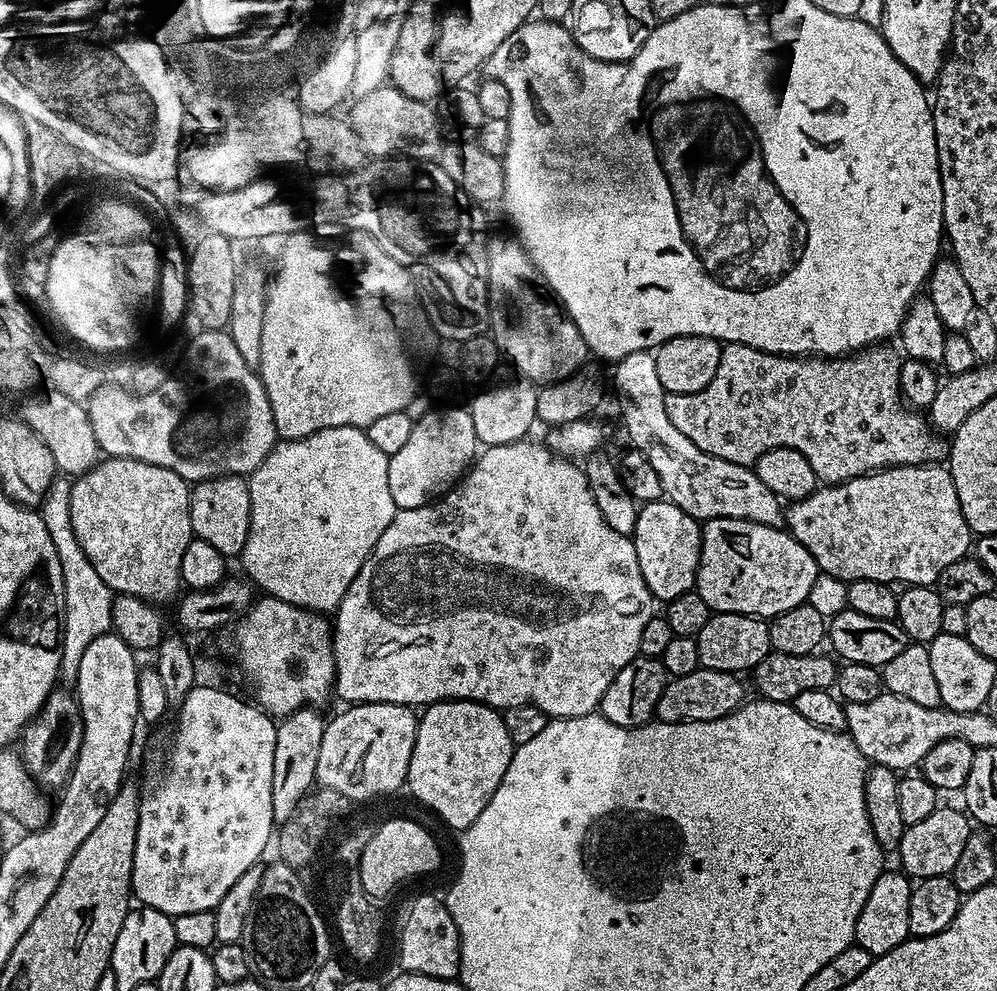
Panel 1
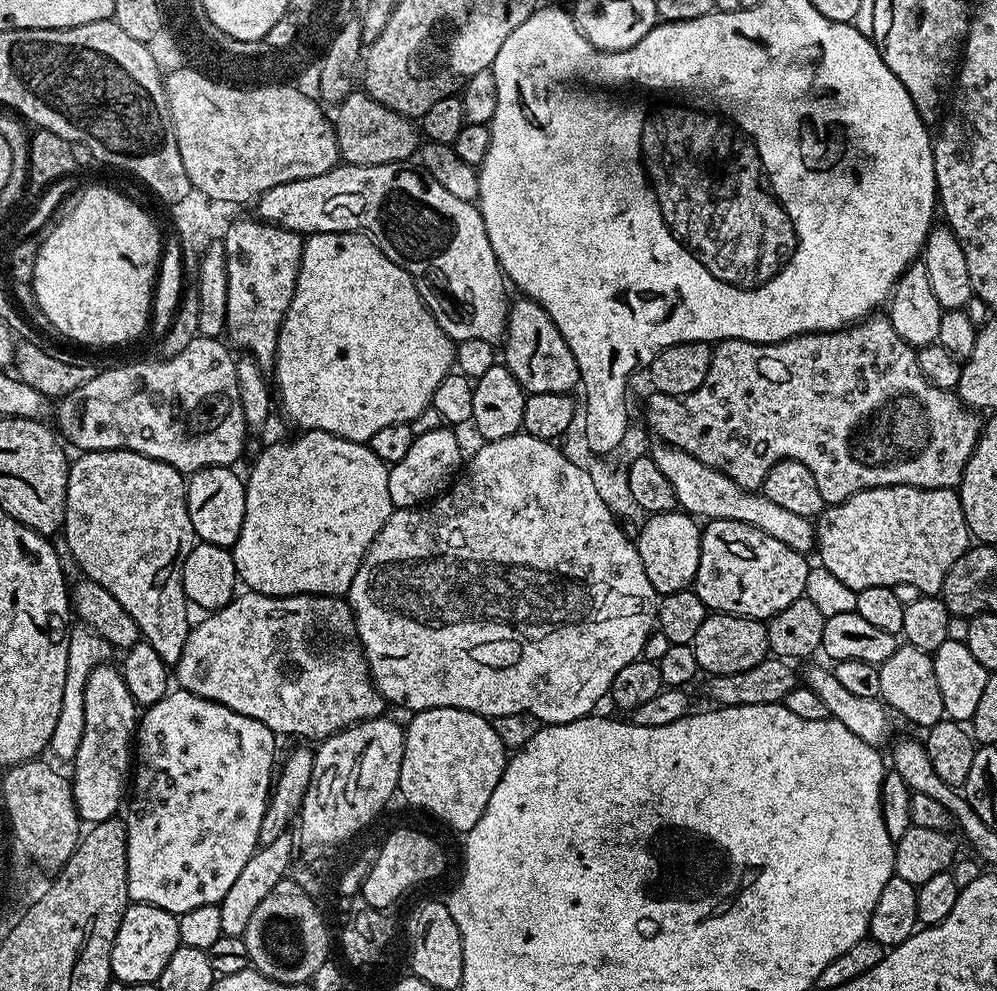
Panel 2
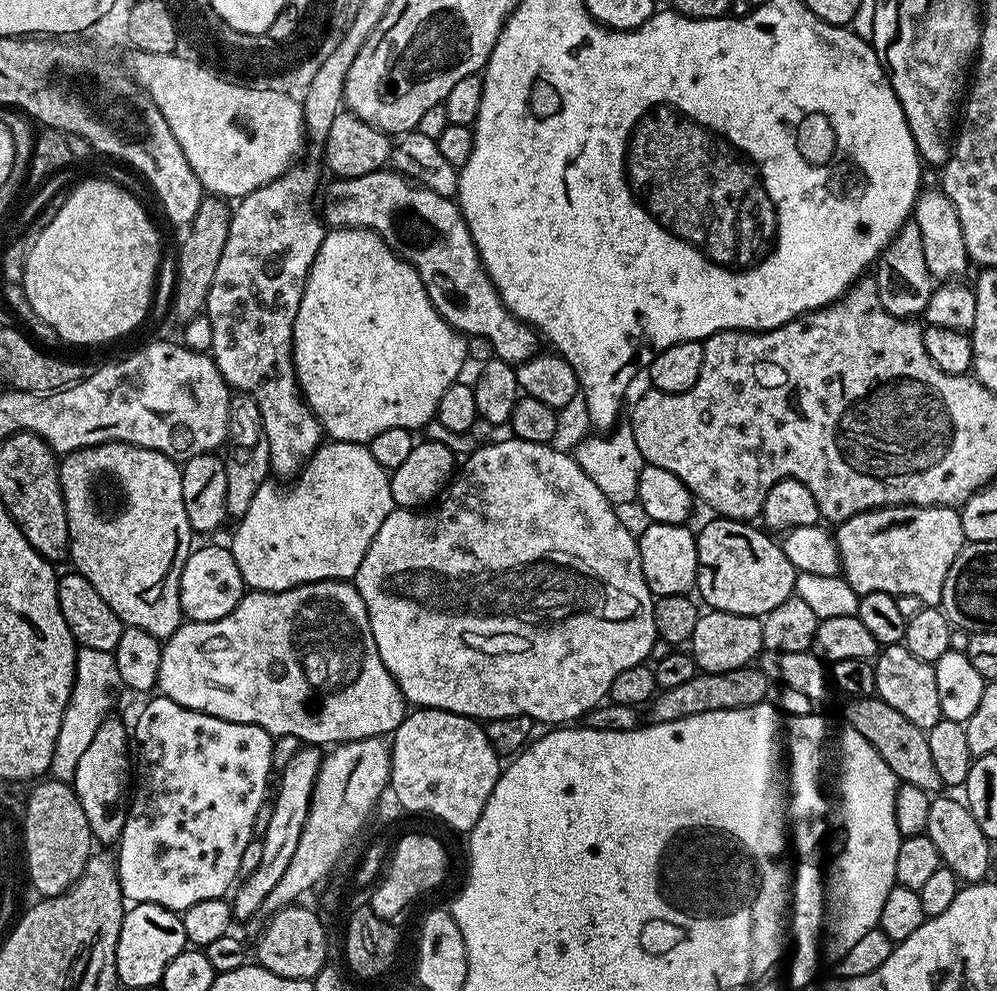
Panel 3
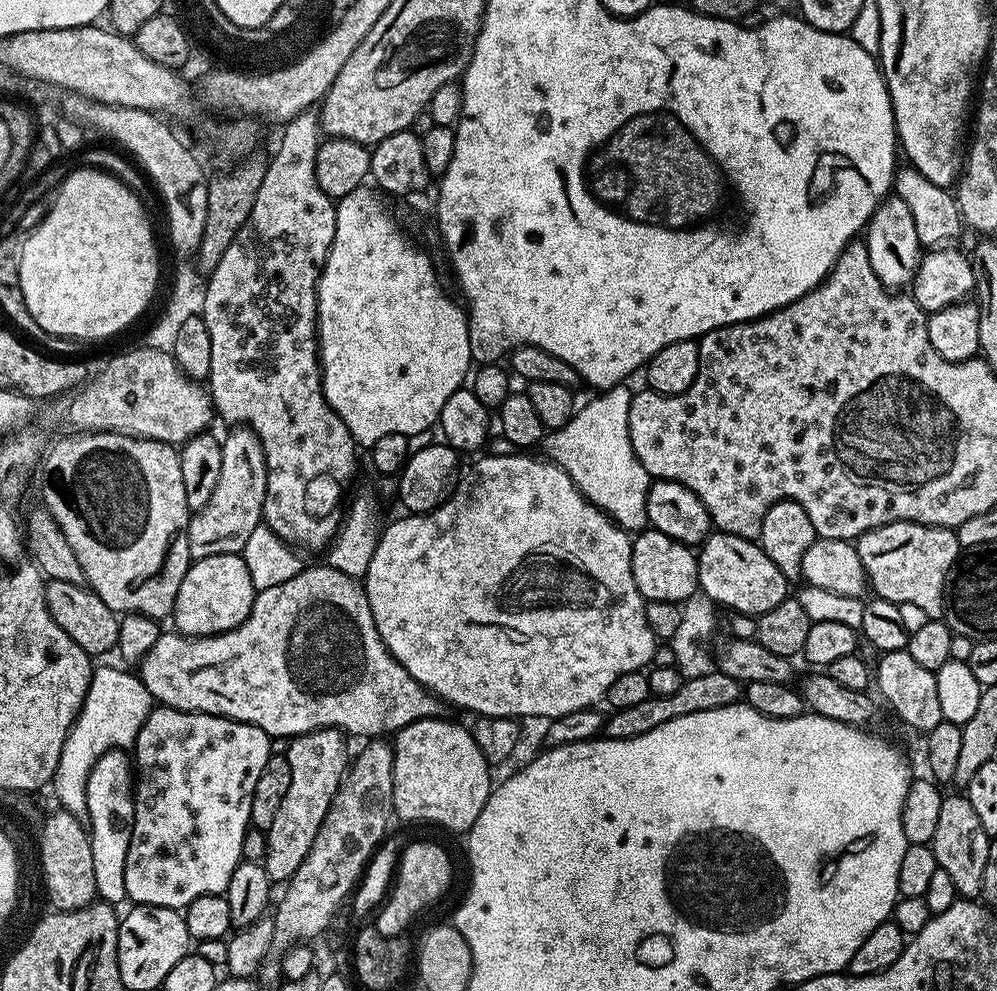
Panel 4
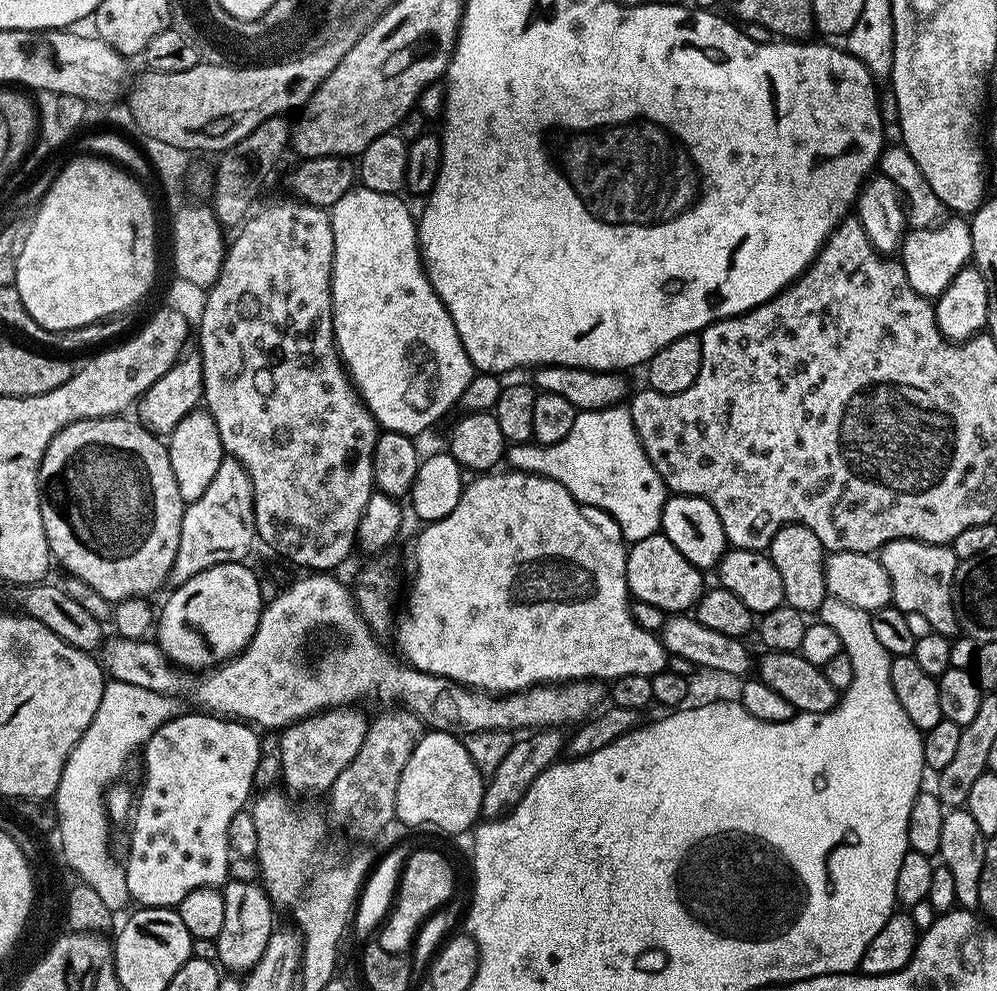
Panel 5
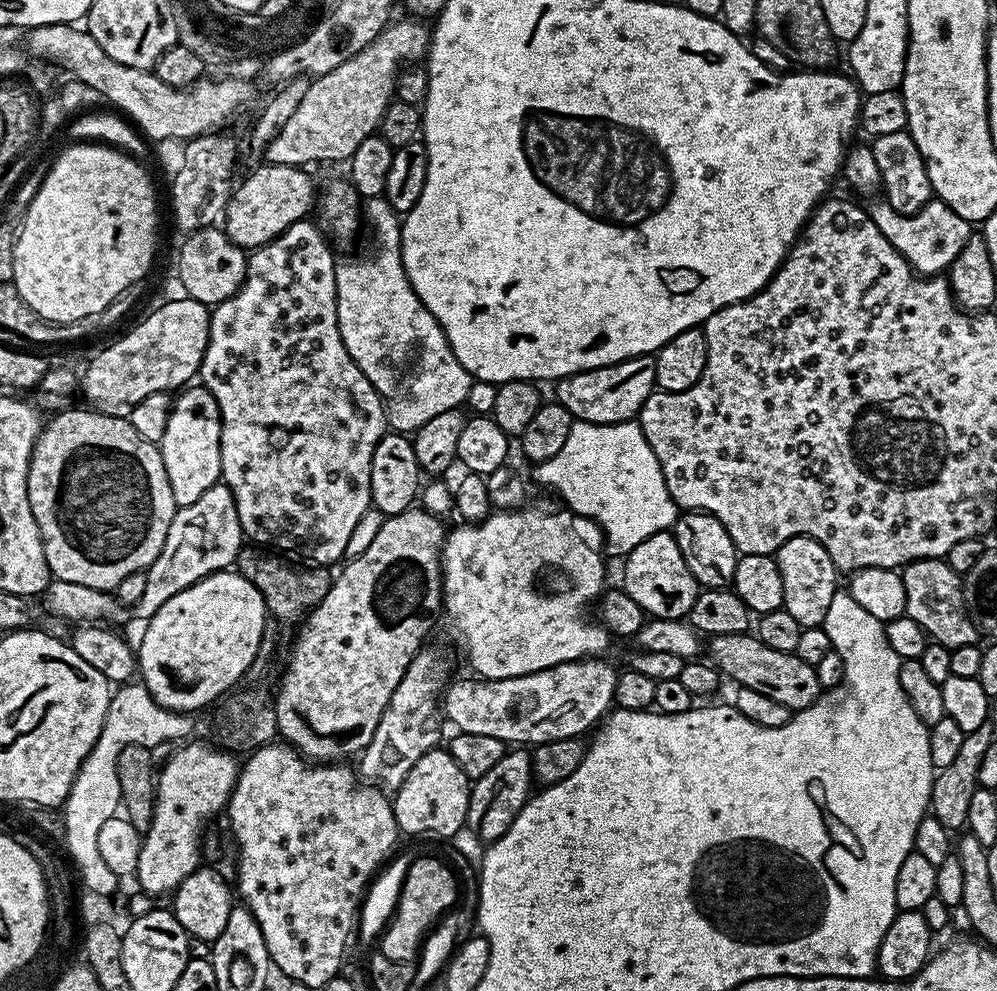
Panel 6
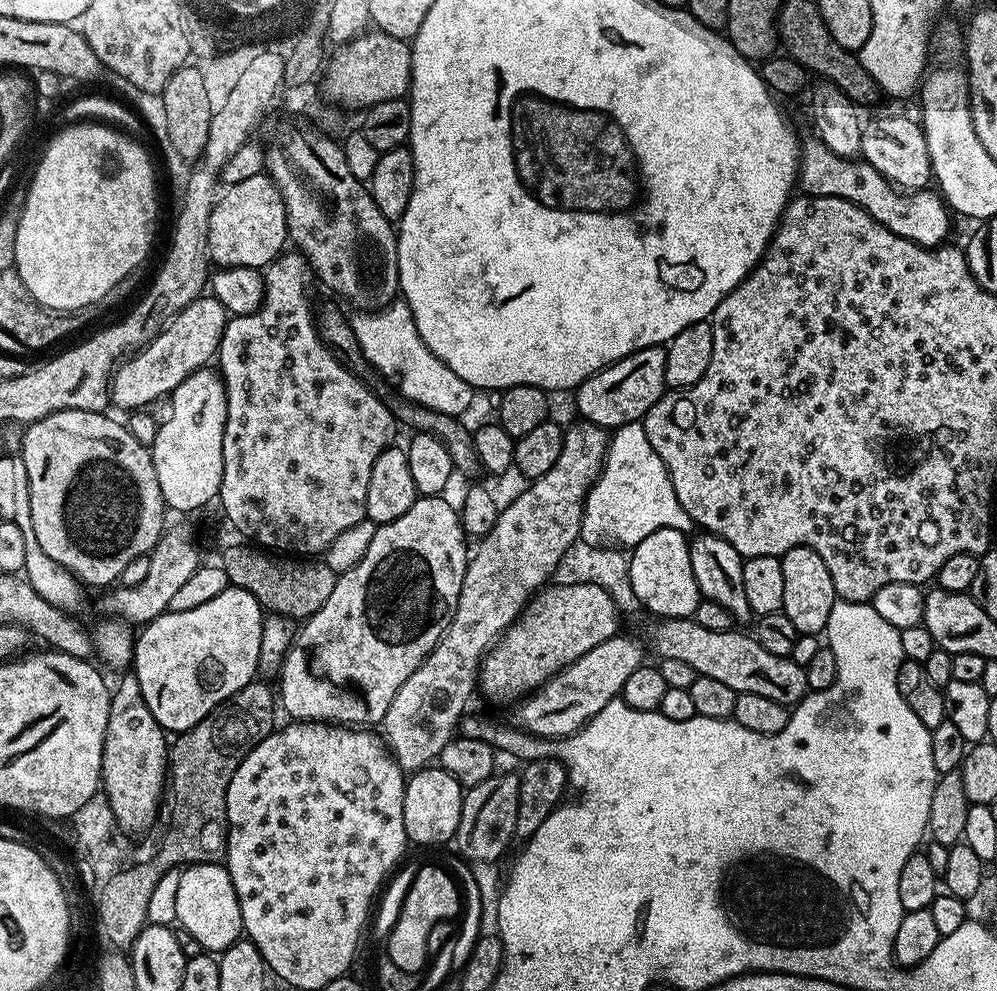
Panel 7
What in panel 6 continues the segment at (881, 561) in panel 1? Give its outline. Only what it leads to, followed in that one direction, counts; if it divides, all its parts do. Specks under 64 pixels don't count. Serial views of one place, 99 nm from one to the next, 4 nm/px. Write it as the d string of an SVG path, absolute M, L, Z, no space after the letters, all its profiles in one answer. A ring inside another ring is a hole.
M947 559L915 560L904 565L902 575L906 586L906 615L922 626L929 641L953 649L970 646L981 639L980 629L968 615L961 573L955 572Z

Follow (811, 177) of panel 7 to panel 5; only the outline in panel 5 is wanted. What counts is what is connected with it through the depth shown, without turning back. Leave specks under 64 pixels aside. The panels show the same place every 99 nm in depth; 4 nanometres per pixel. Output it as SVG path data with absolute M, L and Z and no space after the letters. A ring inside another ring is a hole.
M964 218L945 219L933 228L913 228L900 245L901 264L906 270L907 282L916 293L928 299L940 296L942 290L953 280L958 270L969 267L972 260L972 230Z

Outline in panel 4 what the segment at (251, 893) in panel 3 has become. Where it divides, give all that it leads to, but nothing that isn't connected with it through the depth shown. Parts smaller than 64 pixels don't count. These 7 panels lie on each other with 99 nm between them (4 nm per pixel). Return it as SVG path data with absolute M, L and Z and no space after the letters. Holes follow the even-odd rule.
M319 728L291 737L287 753L290 786L287 787L286 796L279 803L277 814L264 837L262 863L272 882L291 880L298 866L302 866L306 854L310 854L310 846L314 846L314 838L318 838L318 830L350 764L347 742L349 743L345 733L338 728Z

